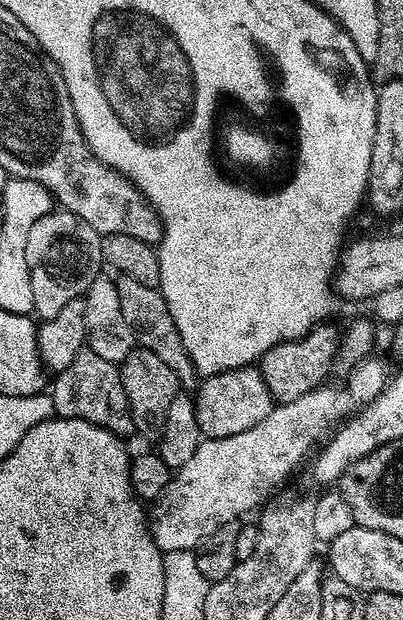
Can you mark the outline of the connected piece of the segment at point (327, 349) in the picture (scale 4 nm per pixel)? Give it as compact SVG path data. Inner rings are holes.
M321 324L306 332L306 336L274 344L270 352L260 357L258 369L262 380L266 380L266 388L270 388L273 403L298 400L298 396L306 396L306 392L316 389L327 379L324 377L333 369L333 359L341 338L341 331L328 325L332 324Z

